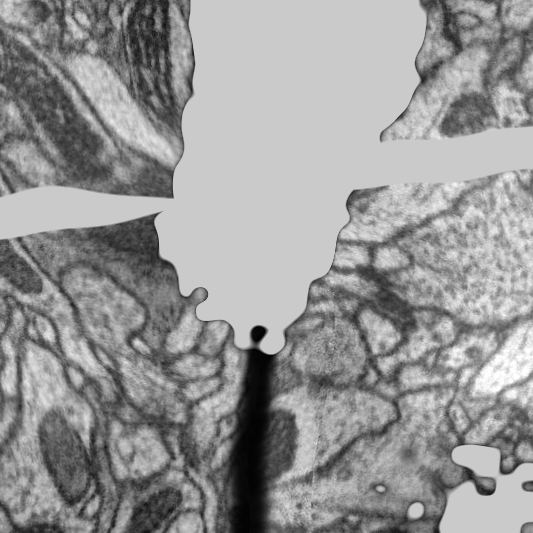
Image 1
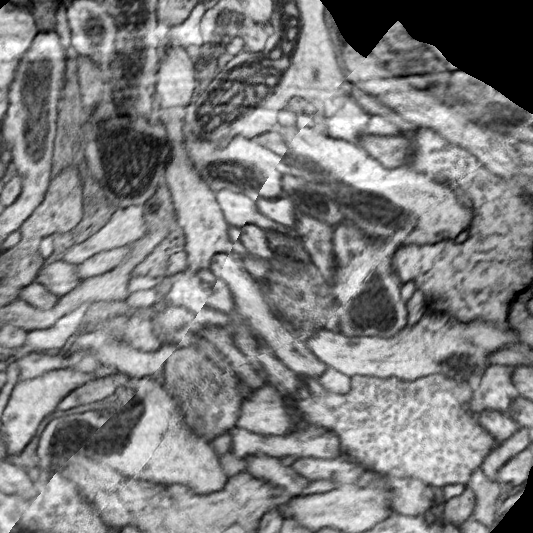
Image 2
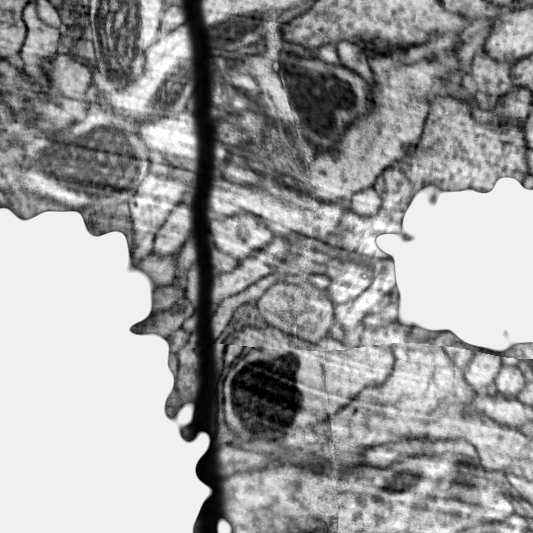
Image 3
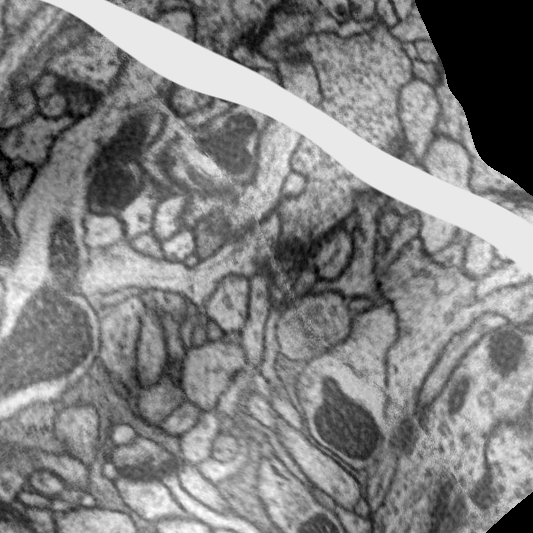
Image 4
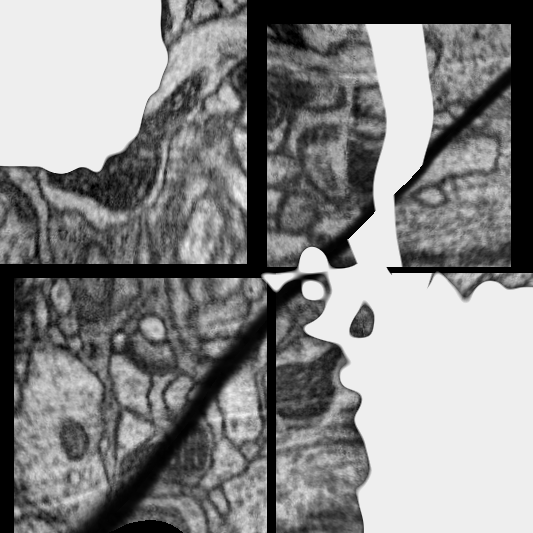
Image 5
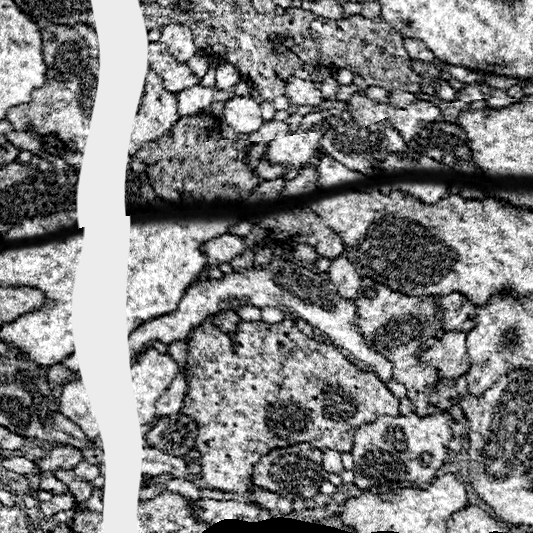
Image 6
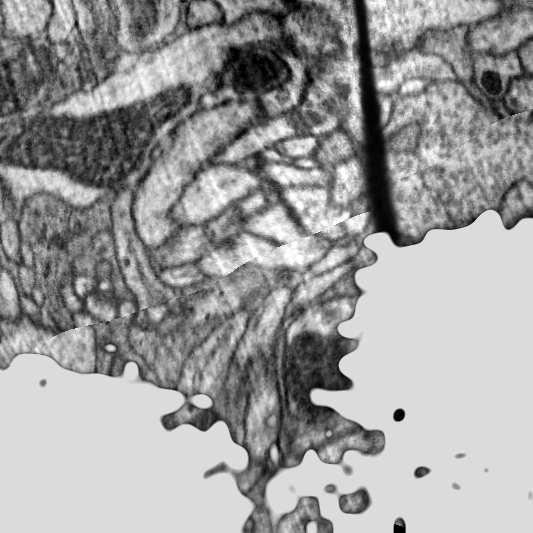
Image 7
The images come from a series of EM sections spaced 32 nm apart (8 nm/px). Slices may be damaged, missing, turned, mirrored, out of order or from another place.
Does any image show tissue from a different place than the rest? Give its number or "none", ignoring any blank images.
6

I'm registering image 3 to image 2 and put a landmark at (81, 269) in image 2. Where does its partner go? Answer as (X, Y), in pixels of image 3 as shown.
(156, 256)

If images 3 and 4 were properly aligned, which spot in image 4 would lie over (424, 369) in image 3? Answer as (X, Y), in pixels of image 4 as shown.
(425, 288)

